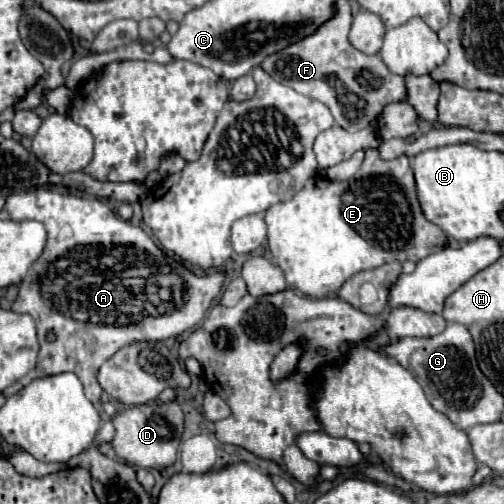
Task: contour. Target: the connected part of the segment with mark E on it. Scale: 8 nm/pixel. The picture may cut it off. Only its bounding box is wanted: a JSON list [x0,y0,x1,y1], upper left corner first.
[266,148,446,298]

